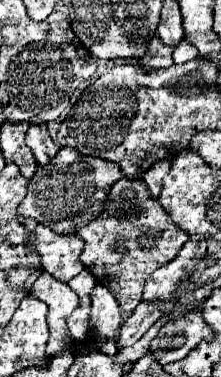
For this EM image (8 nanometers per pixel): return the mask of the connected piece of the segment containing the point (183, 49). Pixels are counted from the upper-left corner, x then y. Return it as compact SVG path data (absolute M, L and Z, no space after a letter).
M185 39L175 45L175 51L173 51L173 61L175 63L185 63L185 61L195 59L195 57L197 57L197 49L193 49L193 45L187 43Z

